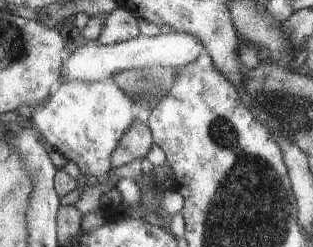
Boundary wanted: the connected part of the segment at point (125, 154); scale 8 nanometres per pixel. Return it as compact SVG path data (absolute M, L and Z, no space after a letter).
M134 118L111 152L109 159L112 166L119 166L134 158L144 157L152 143L149 126Z

